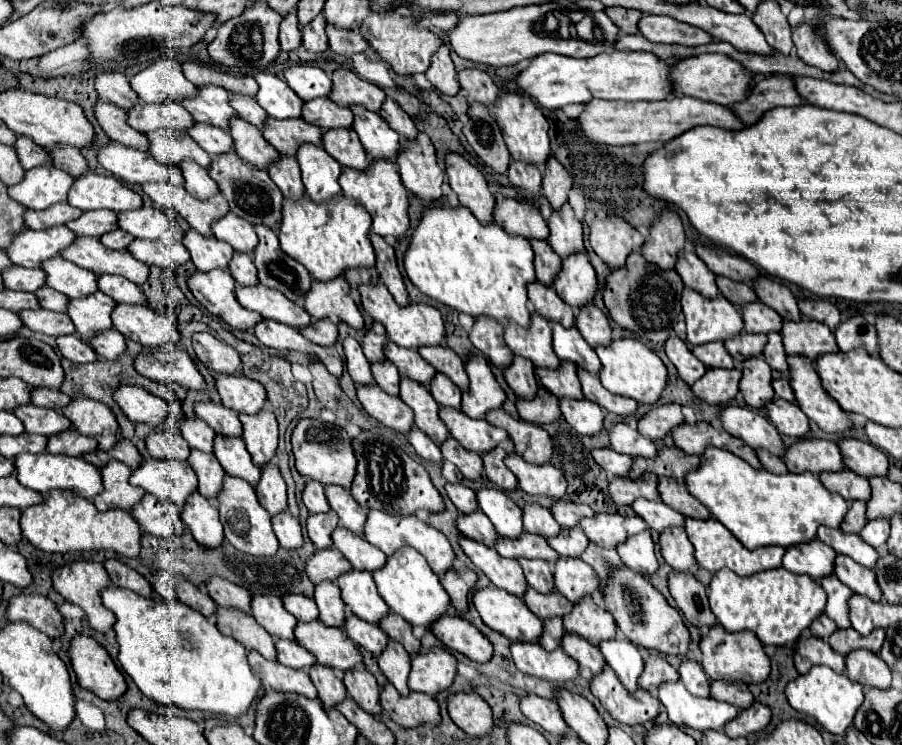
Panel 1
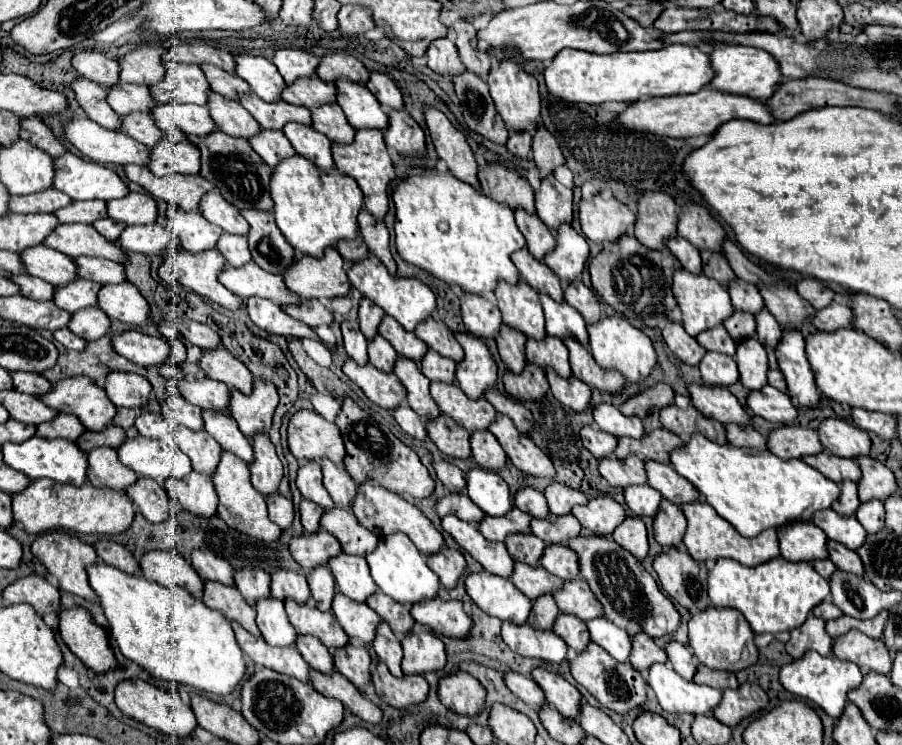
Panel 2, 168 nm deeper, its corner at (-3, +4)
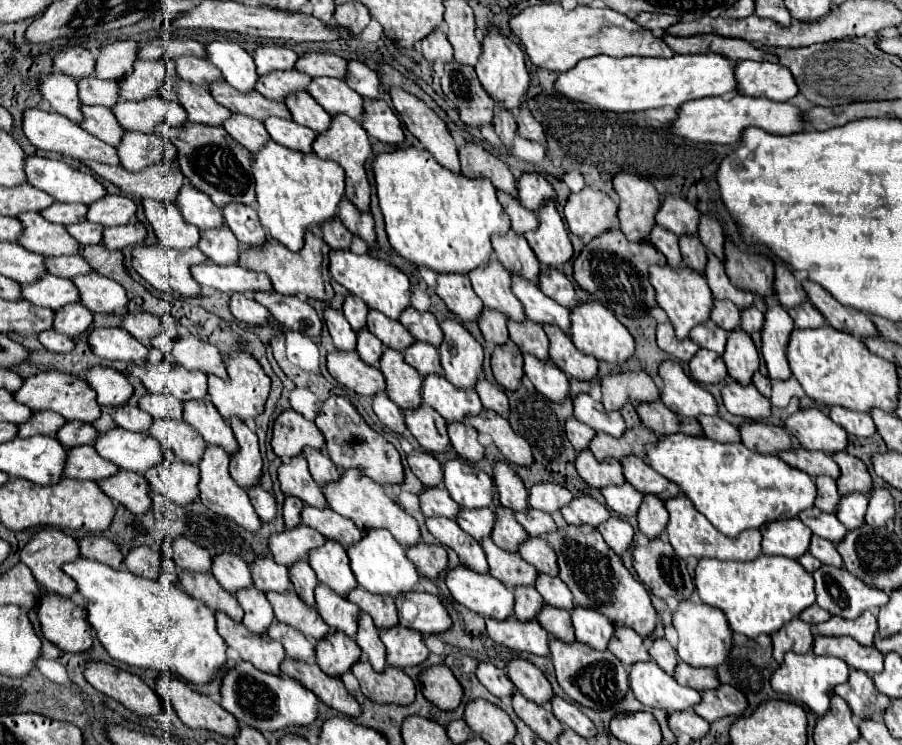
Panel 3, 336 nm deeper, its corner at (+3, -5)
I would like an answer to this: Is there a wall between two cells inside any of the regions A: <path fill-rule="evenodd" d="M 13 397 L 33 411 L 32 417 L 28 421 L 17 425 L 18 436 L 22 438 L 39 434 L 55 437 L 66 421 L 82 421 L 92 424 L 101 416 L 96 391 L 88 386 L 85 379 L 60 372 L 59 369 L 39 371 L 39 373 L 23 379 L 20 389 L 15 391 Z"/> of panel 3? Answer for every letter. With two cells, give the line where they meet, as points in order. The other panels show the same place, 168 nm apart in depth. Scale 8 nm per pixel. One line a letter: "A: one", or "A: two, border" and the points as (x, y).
A: two, border (33, 411), (41, 409), (54, 410), (66, 420)

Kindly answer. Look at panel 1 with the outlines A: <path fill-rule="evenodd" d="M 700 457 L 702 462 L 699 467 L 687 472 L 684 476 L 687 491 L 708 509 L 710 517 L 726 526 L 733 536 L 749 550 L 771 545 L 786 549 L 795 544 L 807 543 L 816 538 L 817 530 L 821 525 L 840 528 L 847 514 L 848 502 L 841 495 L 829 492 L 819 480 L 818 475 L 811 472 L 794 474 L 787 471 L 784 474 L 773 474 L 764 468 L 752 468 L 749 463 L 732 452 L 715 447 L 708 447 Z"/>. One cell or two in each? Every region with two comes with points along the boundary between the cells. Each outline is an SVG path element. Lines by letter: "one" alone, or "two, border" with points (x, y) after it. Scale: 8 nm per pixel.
A: one

